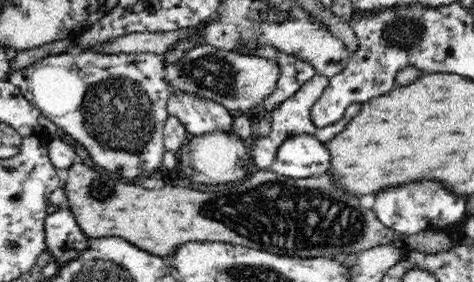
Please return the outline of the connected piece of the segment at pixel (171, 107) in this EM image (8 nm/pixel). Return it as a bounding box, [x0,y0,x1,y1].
[167,92,234,136]

